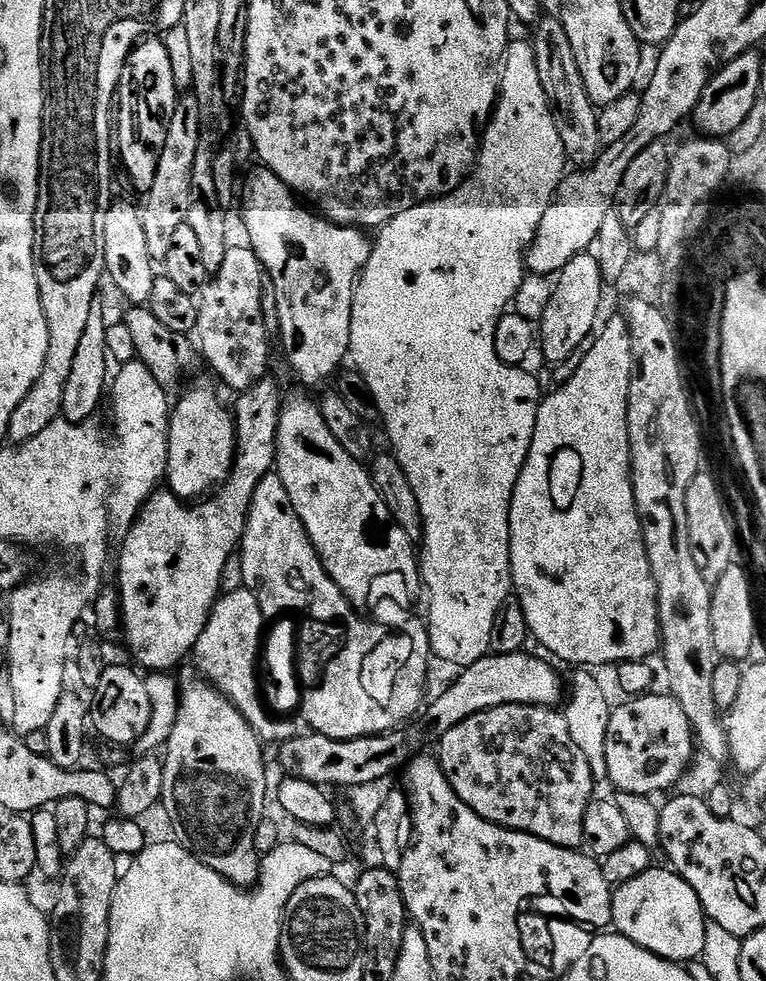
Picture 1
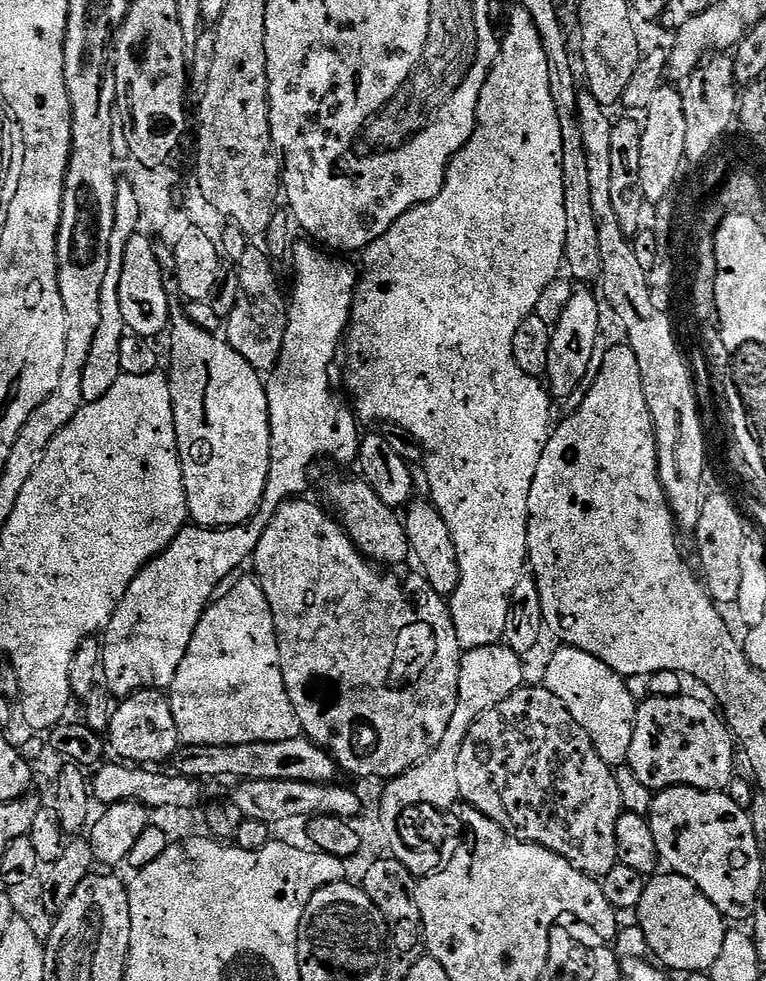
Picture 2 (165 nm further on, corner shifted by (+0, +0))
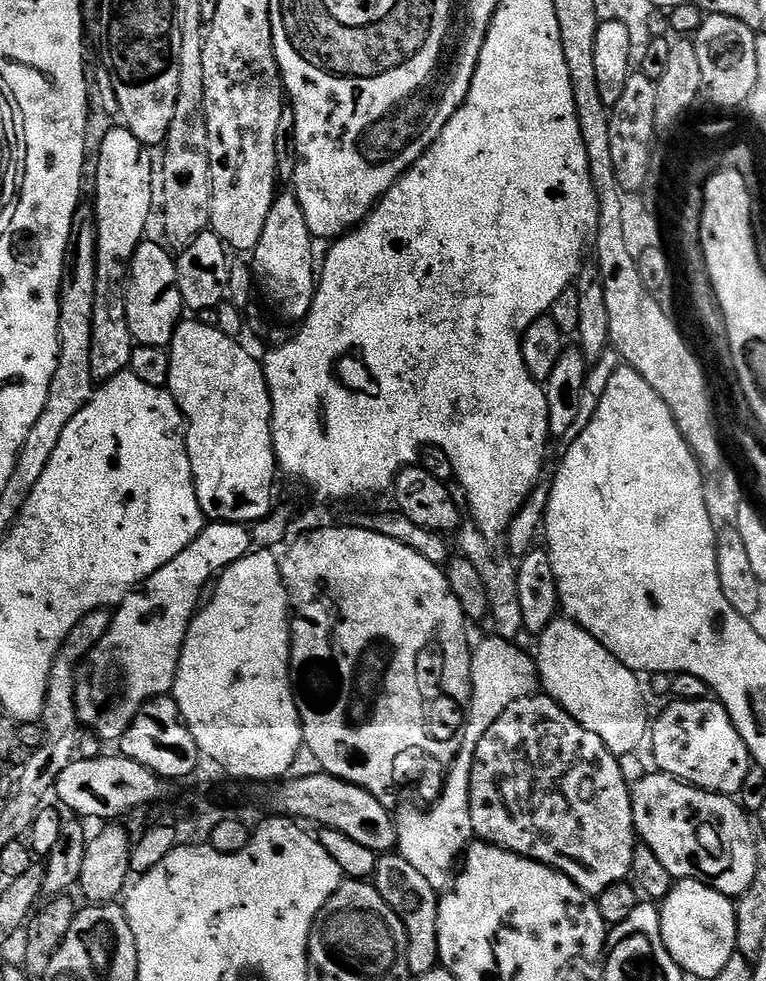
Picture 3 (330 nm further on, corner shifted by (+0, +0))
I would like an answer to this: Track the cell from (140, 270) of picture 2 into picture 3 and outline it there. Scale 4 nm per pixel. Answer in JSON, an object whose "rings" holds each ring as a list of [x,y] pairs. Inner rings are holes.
{"rings":[[[148,238],[136,247],[130,265],[130,283],[126,288],[126,319],[137,345],[163,350],[171,345],[176,326],[182,320],[180,289],[174,286],[176,279],[176,260],[162,245],[155,244],[152,238]]]}

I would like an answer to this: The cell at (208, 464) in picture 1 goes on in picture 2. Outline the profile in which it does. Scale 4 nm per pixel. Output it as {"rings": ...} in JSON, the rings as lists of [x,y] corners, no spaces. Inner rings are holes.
{"rings":[[[173,315],[170,320],[170,333],[172,332],[172,365],[166,368],[170,398],[174,410],[174,430],[176,431],[176,449],[180,455],[182,478],[184,479],[184,493],[188,503],[188,515],[202,528],[234,528],[249,523],[248,519],[259,510],[264,500],[264,490],[268,485],[268,467],[270,466],[270,422],[268,421],[268,389],[261,373],[242,358],[228,344],[227,339],[215,336],[204,328],[199,328],[192,320],[184,316]]]}

